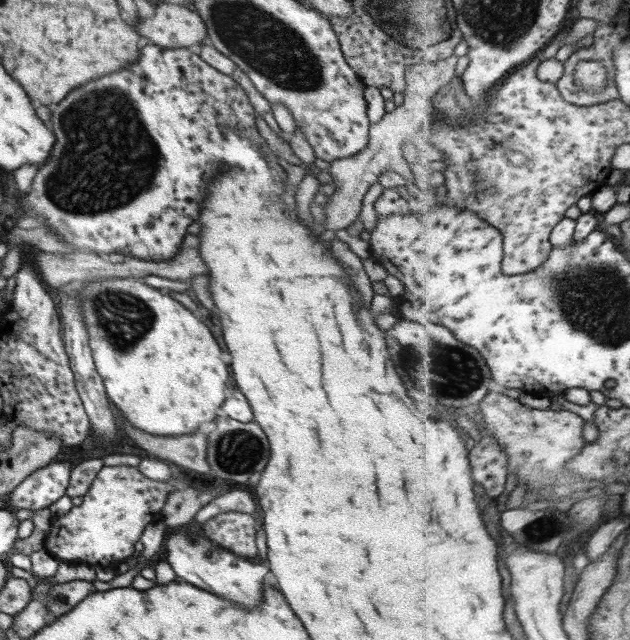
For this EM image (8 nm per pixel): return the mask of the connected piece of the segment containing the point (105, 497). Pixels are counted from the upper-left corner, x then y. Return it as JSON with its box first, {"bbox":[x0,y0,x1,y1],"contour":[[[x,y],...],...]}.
{"bbox":[44,466,187,567],"contour":[[[101,466],[93,478],[89,489],[82,495],[82,502],[73,506],[67,514],[50,519],[44,548],[60,561],[107,567],[112,561],[125,561],[133,557],[135,541],[143,533],[144,527],[158,518],[166,497],[175,489],[185,486],[187,479],[173,471],[167,481],[151,480],[143,476],[137,466]]]}

